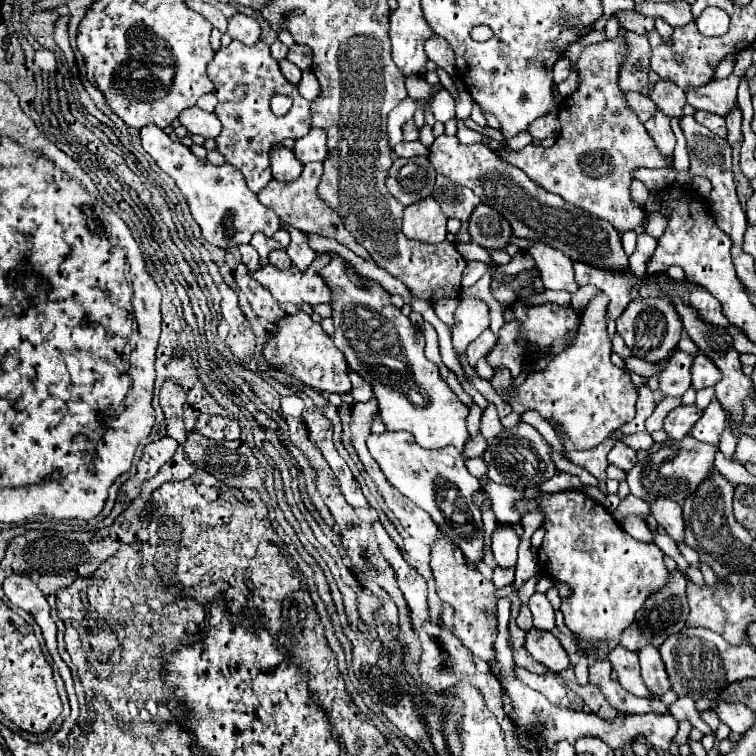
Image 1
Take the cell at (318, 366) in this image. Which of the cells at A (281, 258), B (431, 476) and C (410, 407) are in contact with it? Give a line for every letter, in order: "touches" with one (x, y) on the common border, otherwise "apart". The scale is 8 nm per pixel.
A: apart
B: apart
C: touches (341, 352)

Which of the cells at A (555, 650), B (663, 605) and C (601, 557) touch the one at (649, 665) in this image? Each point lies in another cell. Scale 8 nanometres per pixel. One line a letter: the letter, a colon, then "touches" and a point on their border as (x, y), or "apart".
A: apart
B: touches (647, 645)
C: apart

